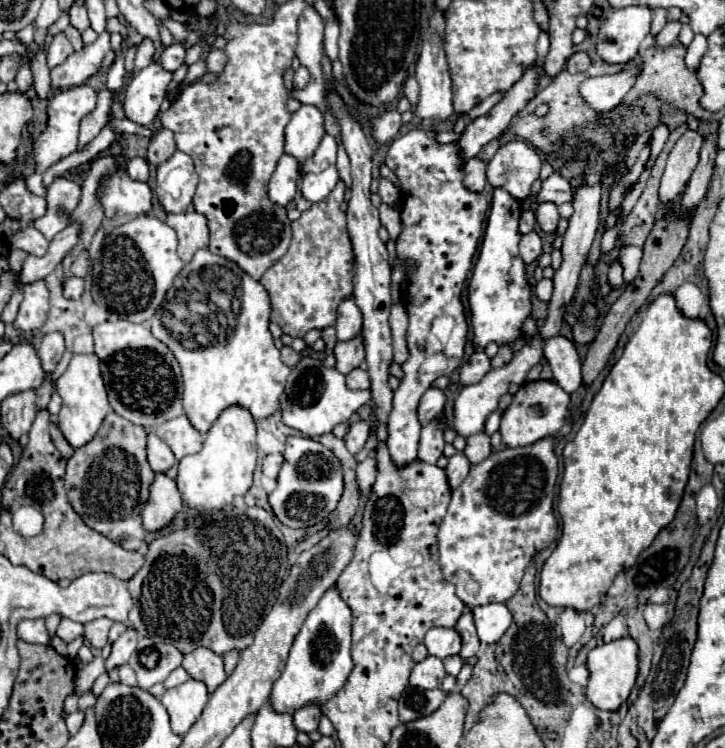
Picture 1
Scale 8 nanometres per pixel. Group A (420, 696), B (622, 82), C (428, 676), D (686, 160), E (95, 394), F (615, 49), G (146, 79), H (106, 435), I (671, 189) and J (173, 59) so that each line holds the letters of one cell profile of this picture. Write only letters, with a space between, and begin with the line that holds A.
A
B
C
D I
E
F
G
H
J

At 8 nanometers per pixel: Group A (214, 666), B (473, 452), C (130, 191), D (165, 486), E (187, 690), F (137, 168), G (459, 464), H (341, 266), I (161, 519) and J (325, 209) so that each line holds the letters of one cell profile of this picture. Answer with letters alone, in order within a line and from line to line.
A
B
C
D I
E
F
G
H J

